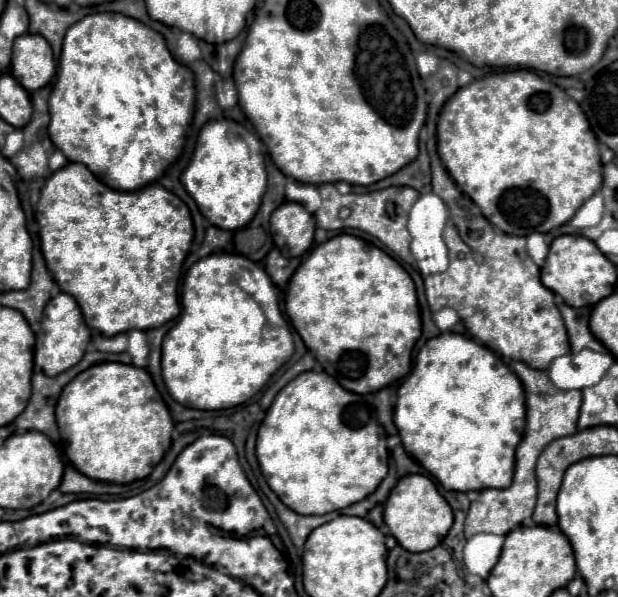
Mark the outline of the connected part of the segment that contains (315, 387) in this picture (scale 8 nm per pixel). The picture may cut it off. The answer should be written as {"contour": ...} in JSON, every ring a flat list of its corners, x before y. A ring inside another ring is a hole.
{"contour":[[303,372,273,400,259,426,256,457,269,488,297,514,327,514,365,500,388,474,387,434,363,396,347,392,325,372]]}

